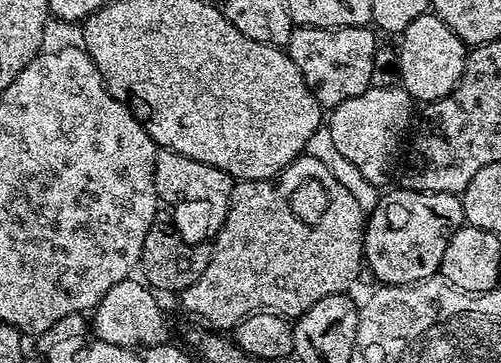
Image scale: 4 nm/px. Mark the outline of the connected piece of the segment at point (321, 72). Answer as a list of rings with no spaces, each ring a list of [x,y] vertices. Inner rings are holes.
[[[295,26],[291,30],[291,38],[285,51],[293,58],[297,70],[305,78],[305,82],[315,91],[315,97],[319,99],[324,109],[335,108],[341,102],[349,98],[357,98],[357,94],[365,94],[365,90],[372,87],[373,66],[375,65],[375,50],[377,41],[376,33],[370,27],[360,26],[357,28],[308,28],[306,26]]]

